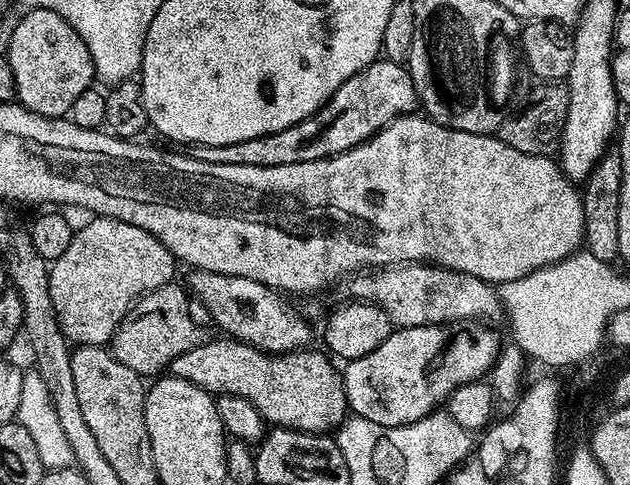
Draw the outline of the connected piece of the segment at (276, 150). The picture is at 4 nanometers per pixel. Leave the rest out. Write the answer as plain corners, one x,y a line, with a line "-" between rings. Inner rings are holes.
377,59
362,71
350,75
338,91
314,115
302,119
302,123
294,123
294,127
286,127
286,131
274,131
274,135
258,135
258,139
246,139
242,143
226,143
225,145
207,145
206,143
190,143
183,146
182,152
190,159
199,159
201,163
222,163
223,165
245,165
246,167
278,167
286,163
306,163
314,159
326,159
339,153
350,151
356,145
369,141
372,136
388,125
396,117
412,115
418,109
416,84
412,82
412,74
404,65
393,61

